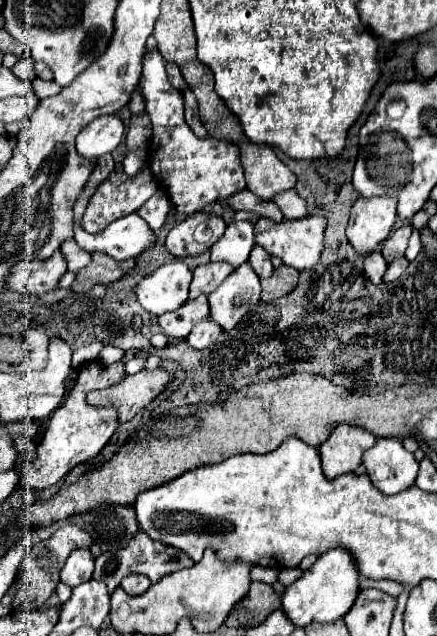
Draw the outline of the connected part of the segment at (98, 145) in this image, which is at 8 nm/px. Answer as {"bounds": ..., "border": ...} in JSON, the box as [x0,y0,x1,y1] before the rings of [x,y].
{"bounds":[76,115,124,157],"border":[[[100,115],[88,123],[76,137],[76,149],[84,157],[102,157],[112,153],[124,135],[124,121],[120,115]]]}

